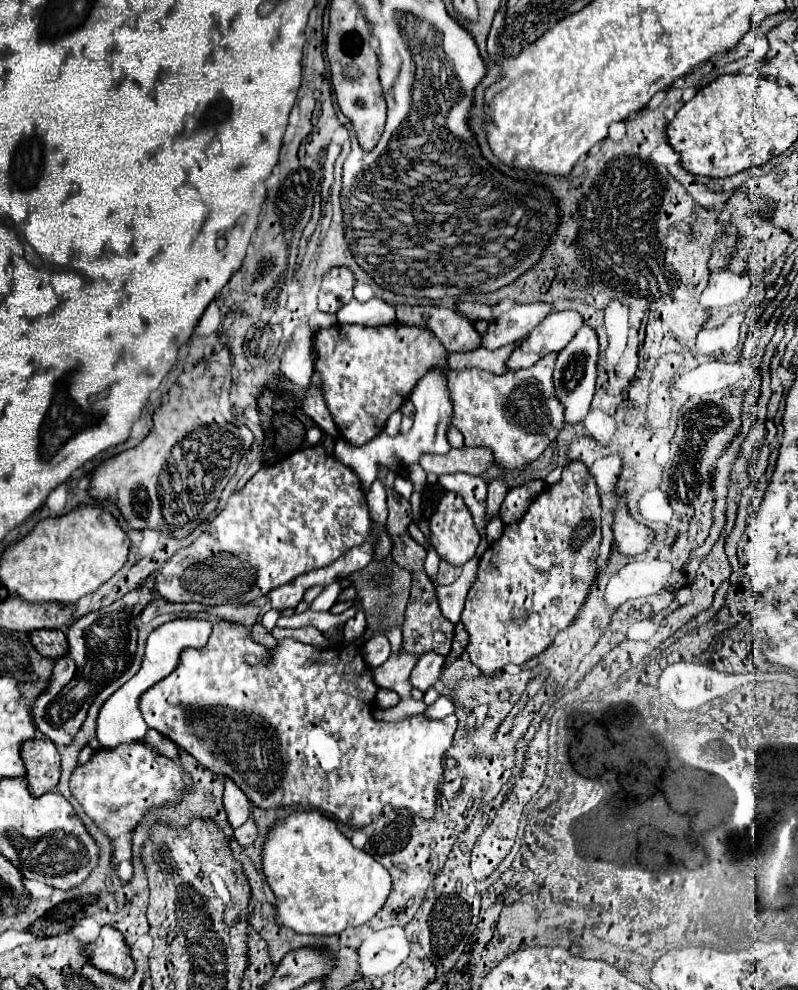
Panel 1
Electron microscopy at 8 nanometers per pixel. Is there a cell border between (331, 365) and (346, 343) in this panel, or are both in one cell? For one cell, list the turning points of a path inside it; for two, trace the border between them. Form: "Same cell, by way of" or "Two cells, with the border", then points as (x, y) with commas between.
Same cell, by way of (336, 354)

